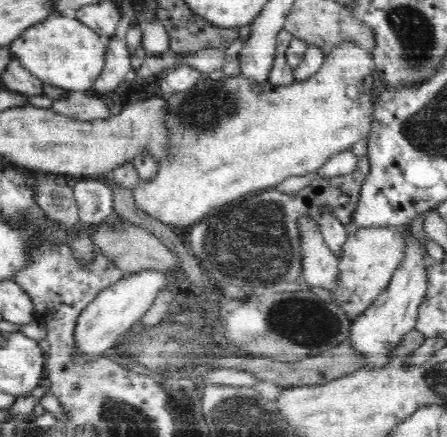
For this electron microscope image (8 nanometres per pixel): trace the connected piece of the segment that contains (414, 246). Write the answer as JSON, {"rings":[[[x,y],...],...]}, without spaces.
{"rings":[[[411,233],[407,235],[407,253],[401,267],[395,271],[391,284],[379,295],[359,317],[352,319],[350,327],[350,341],[355,350],[366,358],[367,363],[362,369],[383,369],[391,365],[392,352],[398,349],[401,338],[416,329],[418,309],[424,298],[424,291],[427,289],[427,269],[429,268],[429,255],[426,249],[426,241],[419,241],[413,238]]]}

